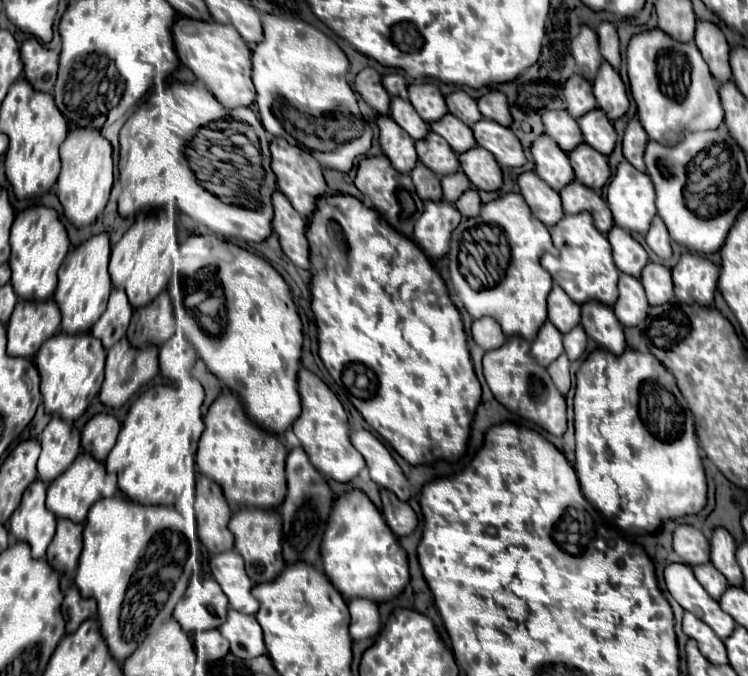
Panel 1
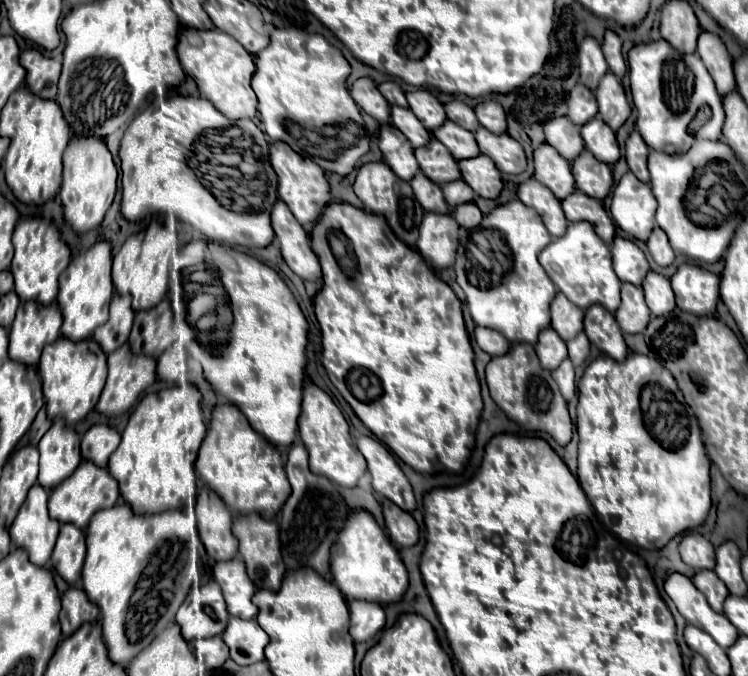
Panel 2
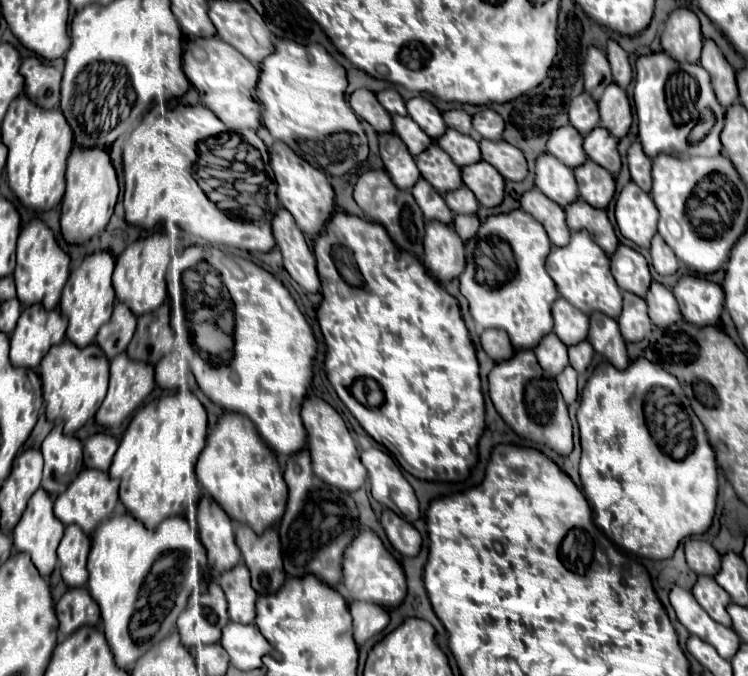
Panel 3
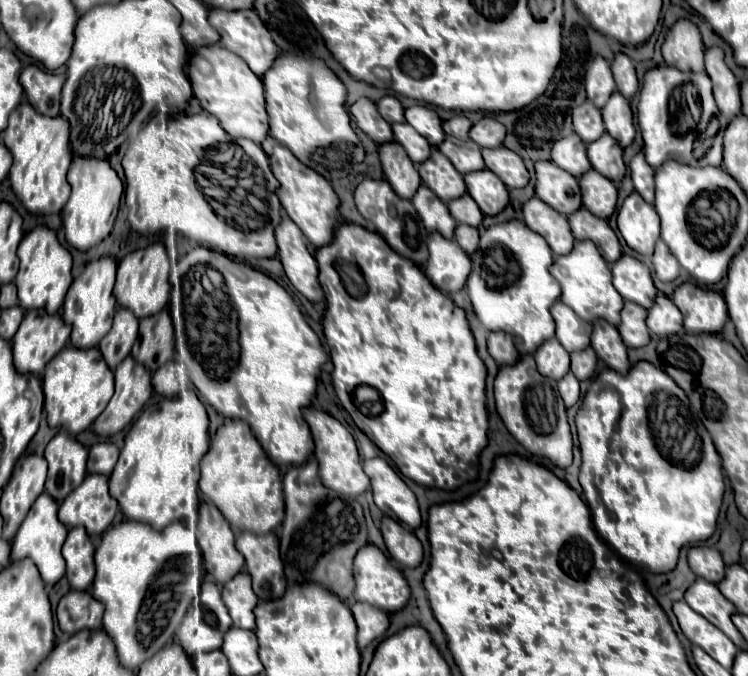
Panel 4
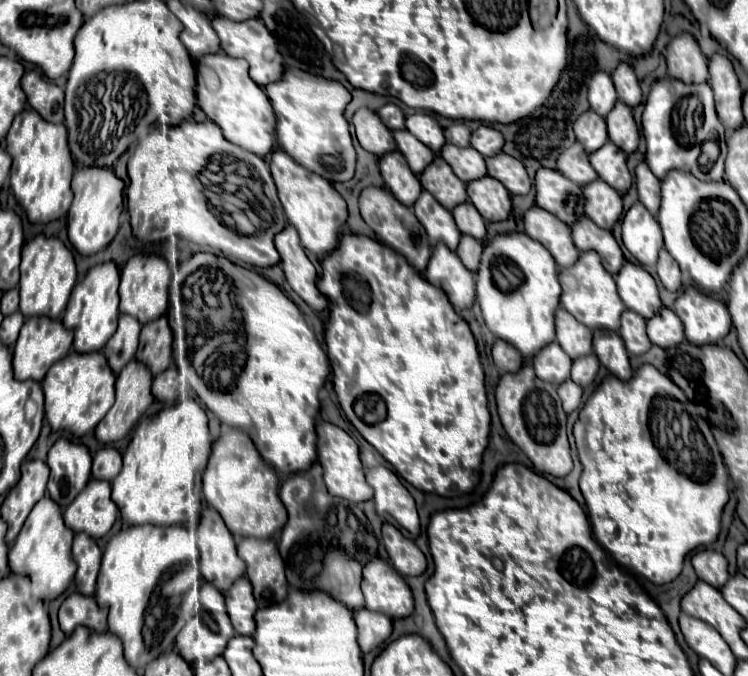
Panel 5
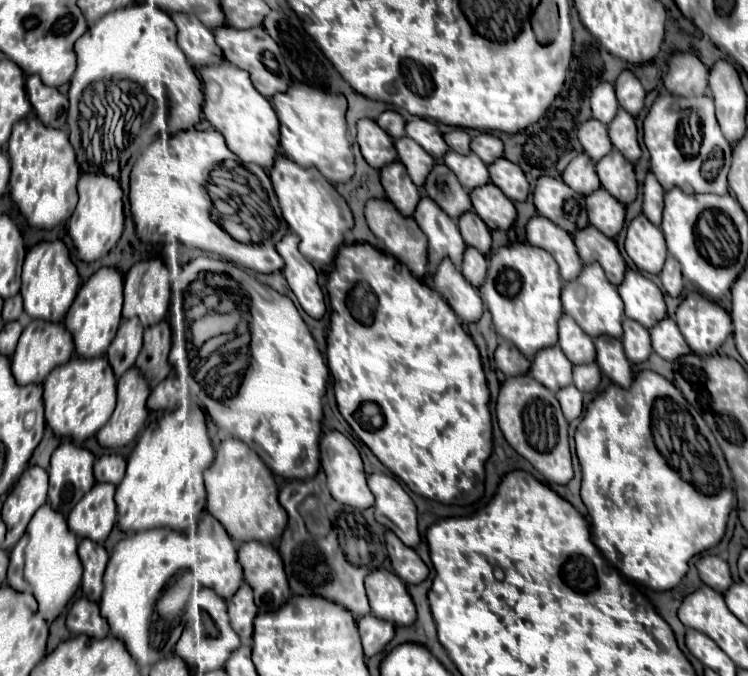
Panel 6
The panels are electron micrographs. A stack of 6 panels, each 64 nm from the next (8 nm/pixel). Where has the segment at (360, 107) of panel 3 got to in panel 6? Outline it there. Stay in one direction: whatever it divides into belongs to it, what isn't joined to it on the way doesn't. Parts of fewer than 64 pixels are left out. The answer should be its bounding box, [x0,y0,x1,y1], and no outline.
[356,118,396,170]

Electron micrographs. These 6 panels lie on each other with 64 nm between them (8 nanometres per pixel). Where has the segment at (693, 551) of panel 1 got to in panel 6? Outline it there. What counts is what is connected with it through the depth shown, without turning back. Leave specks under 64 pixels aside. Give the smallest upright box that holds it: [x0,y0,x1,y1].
[696,554,732,592]

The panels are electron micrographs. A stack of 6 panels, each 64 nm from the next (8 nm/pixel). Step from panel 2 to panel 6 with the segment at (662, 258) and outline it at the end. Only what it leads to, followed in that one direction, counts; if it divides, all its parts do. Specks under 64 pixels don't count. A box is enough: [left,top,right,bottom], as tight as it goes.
[660,256,682,296]

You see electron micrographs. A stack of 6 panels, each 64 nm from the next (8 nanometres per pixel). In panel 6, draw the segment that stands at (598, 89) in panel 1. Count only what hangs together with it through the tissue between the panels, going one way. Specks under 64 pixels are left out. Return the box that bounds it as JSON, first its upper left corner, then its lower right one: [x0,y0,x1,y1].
[608,108,640,162]

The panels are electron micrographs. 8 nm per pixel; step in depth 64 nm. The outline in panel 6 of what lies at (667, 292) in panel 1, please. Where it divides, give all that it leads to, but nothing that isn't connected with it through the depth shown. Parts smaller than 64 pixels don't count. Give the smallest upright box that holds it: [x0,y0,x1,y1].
[650,316,690,360]

